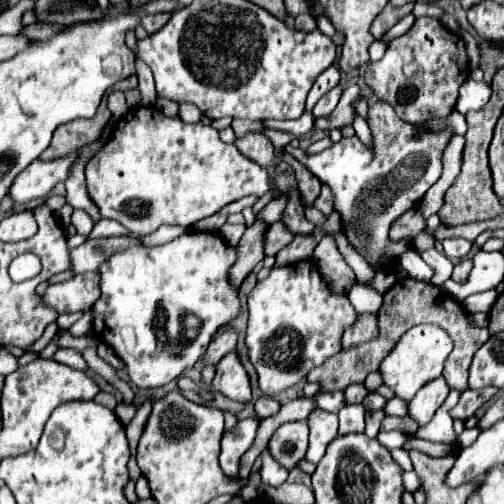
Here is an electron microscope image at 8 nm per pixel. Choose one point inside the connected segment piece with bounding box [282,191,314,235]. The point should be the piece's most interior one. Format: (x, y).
(294, 217)

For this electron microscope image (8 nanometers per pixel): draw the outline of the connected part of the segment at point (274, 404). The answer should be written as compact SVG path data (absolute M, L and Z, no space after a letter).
M260 397L260 399L256 401L256 405L254 405L256 413L258 413L262 419L276 415L276 413L280 411L280 407L282 407L282 405L280 405L276 399L272 399L272 397Z

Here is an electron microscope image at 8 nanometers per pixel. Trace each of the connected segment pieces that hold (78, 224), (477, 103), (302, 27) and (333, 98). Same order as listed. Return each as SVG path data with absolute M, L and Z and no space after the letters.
M74 209L74 213L72 213L72 225L76 227L78 233L90 235L90 231L94 227L94 221L92 221L92 217L84 209Z
M468 79L460 87L460 97L458 97L456 109L462 115L466 115L468 111L474 111L474 109L482 109L486 105L486 101L490 99L490 95L492 95L492 91L490 91L490 85L486 81Z
M302 13L302 15L296 15L296 29L298 31L314 31L318 25L316 25L316 17L310 15L310 13Z
M336 85L332 91L328 91L328 93L326 93L318 103L316 103L312 115L314 115L316 119L318 119L318 117L324 117L324 115L330 115L330 113L334 111L334 107L338 105L340 95L342 95L342 87Z

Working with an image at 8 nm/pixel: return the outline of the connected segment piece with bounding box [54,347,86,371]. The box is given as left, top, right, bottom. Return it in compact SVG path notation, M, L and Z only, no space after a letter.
M62 347L62 349L58 349L58 351L54 353L54 359L60 361L60 363L70 365L70 367L74 367L74 369L80 369L80 371L86 369L86 363L84 363L82 355L80 355L76 349L64 349L64 347Z

